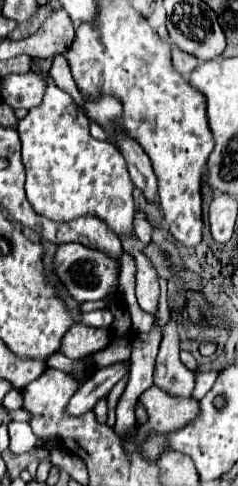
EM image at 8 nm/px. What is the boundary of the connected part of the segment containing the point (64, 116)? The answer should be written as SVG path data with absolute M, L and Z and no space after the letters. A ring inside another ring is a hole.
M31 58L31 72L43 76L47 82L43 102L31 108L27 116L19 120L17 124L17 132L23 142L23 166L27 170L25 192L27 192L29 204L33 206L37 214L49 220L55 220L55 222L69 222L79 216L95 216L103 220L109 226L109 230L113 230L117 236L131 236L133 234L133 212L135 212L133 182L125 168L123 156L109 140L95 140L89 134L89 118L85 116L83 108L75 104L75 100L55 84L49 70L41 70L39 62L41 58Z

